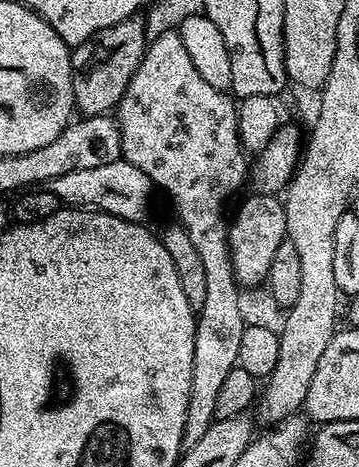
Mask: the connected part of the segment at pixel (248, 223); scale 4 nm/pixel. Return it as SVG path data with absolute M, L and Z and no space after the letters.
M252 194L252 197L241 206L236 212L236 217L231 217L228 226L228 249L232 255L232 269L236 275L236 283L241 286L247 284L263 285L268 279L268 271L274 254L278 251L278 246L286 237L286 214L284 213L284 205L275 195L272 194Z

